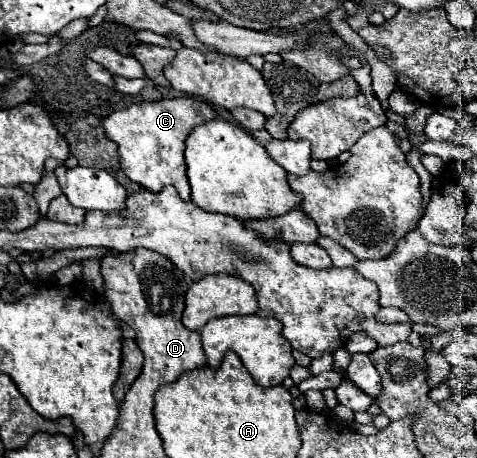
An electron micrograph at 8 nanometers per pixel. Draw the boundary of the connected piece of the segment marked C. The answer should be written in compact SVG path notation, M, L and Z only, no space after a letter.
M176 97L154 103L134 103L126 109L114 111L102 119L102 129L106 137L118 145L120 165L130 181L154 193L162 191L166 185L174 185L182 201L190 201L184 141L196 125L206 123L214 117L216 113L208 103L194 97Z

